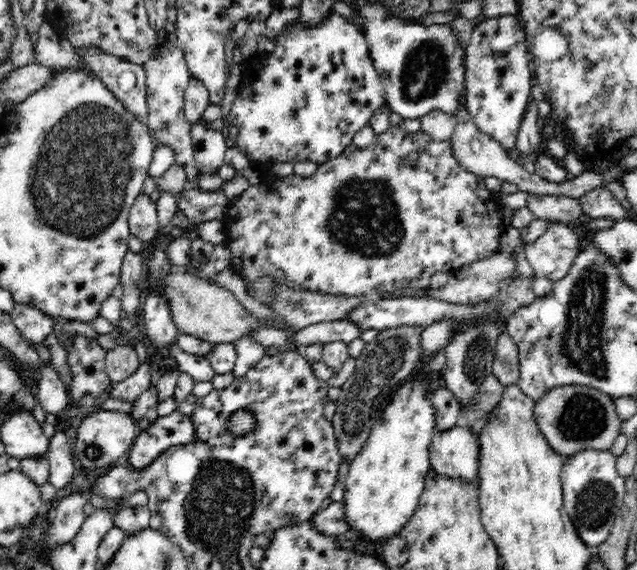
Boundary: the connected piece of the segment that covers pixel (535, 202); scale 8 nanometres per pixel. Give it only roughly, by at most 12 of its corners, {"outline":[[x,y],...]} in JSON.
{"outline":[[534,193],[526,206],[536,218],[576,223],[578,198]]}

